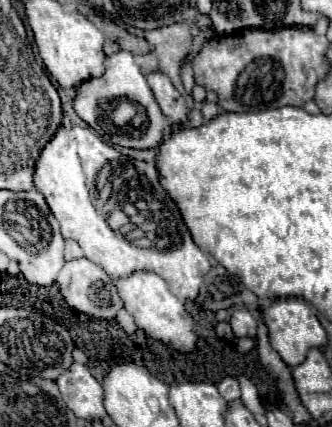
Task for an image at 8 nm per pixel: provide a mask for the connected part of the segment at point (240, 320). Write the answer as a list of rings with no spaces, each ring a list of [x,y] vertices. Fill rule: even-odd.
[[[238,309],[230,317],[230,327],[236,337],[250,337],[254,339],[258,333],[258,321],[248,309]]]

